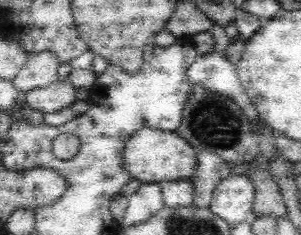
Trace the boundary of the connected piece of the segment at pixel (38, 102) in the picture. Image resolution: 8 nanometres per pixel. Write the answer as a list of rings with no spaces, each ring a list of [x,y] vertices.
[[[56,80],[50,85],[27,91],[23,97],[28,110],[56,113],[77,101],[75,92],[76,87],[68,80]]]

